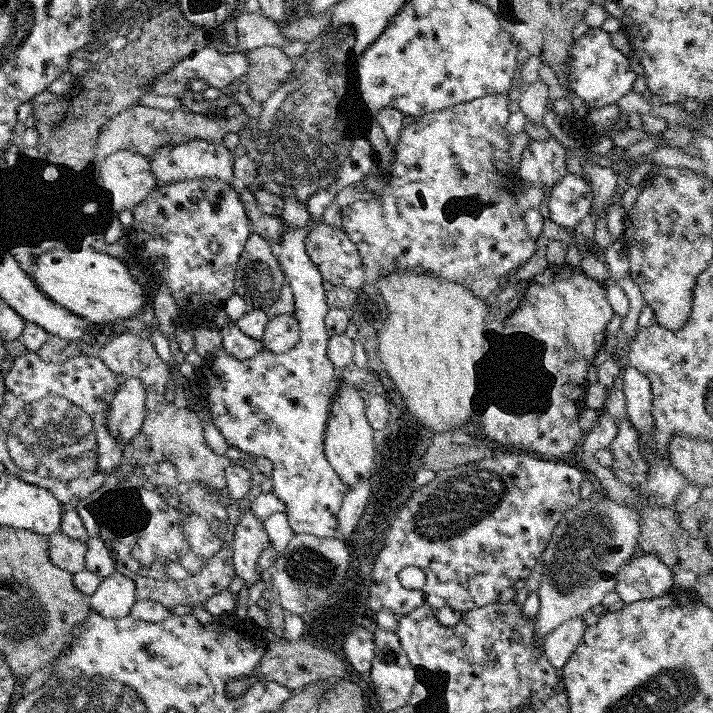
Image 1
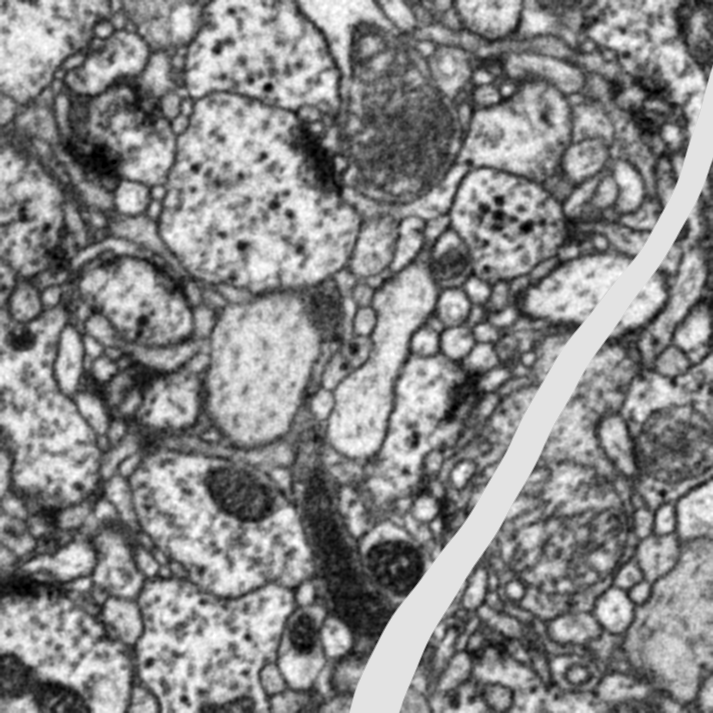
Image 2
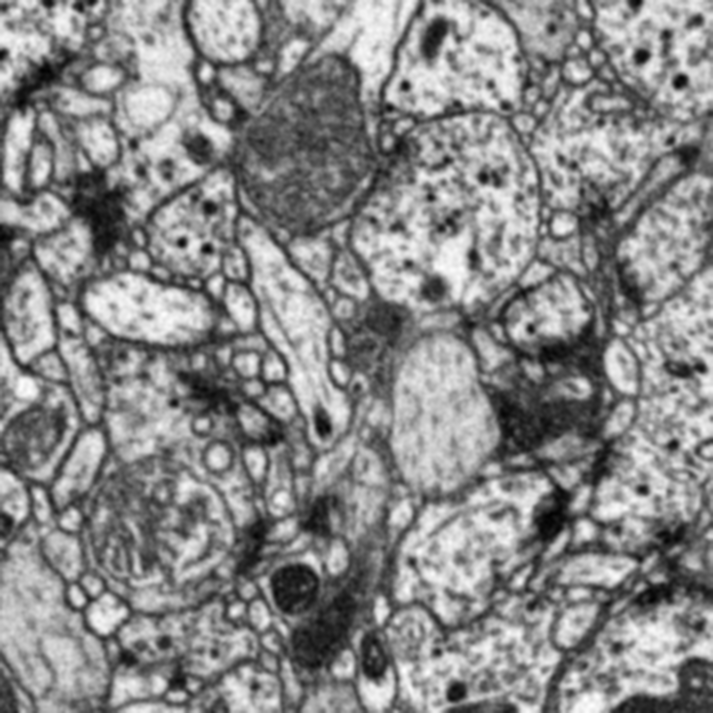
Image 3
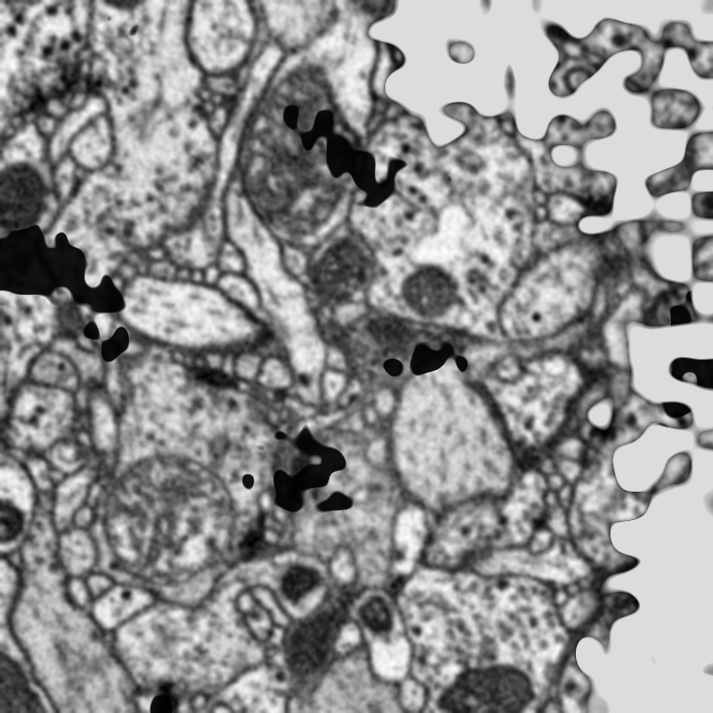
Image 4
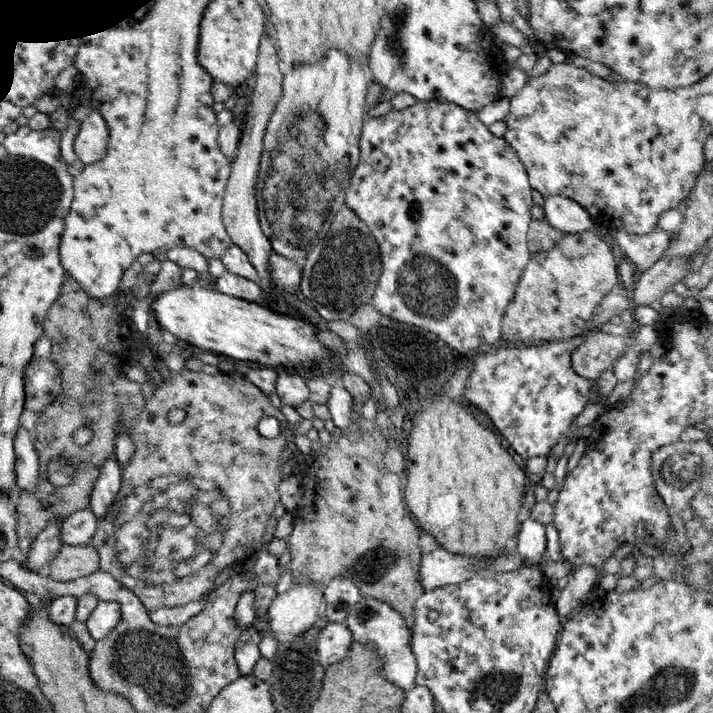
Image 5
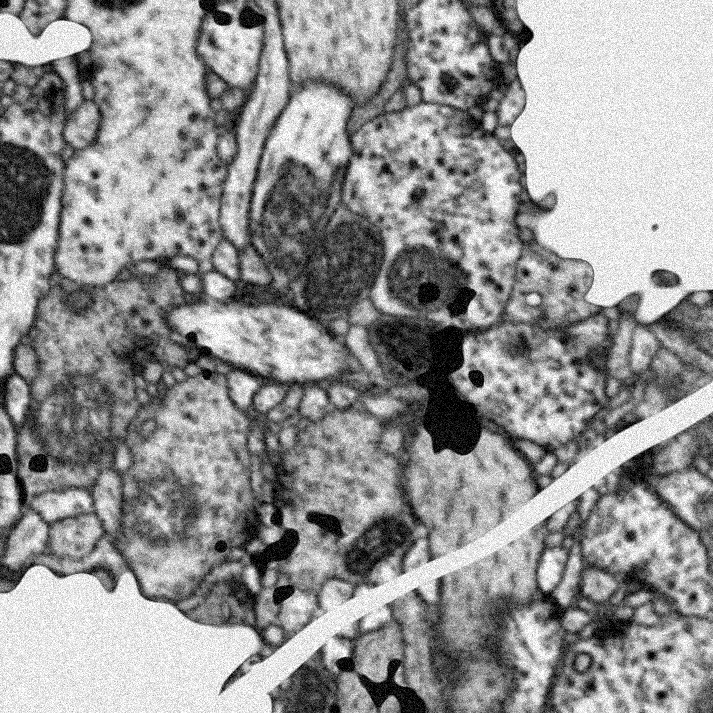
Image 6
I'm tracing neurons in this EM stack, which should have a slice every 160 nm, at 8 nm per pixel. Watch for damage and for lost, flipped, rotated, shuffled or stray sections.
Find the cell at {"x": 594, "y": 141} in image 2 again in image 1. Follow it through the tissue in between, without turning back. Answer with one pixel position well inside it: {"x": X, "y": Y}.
{"x": 125, "y": 178}

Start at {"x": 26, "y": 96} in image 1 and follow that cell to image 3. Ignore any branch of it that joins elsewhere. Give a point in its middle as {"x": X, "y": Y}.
{"x": 0, "y": 29}

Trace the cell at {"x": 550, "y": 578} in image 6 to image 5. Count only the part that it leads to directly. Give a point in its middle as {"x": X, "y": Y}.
{"x": 530, "y": 546}

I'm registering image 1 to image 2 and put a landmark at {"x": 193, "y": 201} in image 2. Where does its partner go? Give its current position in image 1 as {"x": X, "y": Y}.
{"x": 504, "y": 209}

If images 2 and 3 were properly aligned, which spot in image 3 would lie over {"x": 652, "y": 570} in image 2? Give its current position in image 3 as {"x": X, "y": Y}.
{"x": 66, "y": 570}

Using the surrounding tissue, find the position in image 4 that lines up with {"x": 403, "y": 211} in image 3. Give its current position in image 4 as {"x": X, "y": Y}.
{"x": 389, "y": 211}

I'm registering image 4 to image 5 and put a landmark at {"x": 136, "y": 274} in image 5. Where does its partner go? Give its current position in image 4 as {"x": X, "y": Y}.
{"x": 129, "y": 281}

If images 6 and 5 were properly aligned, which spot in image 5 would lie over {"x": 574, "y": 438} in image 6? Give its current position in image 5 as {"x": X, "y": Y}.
{"x": 567, "y": 442}

